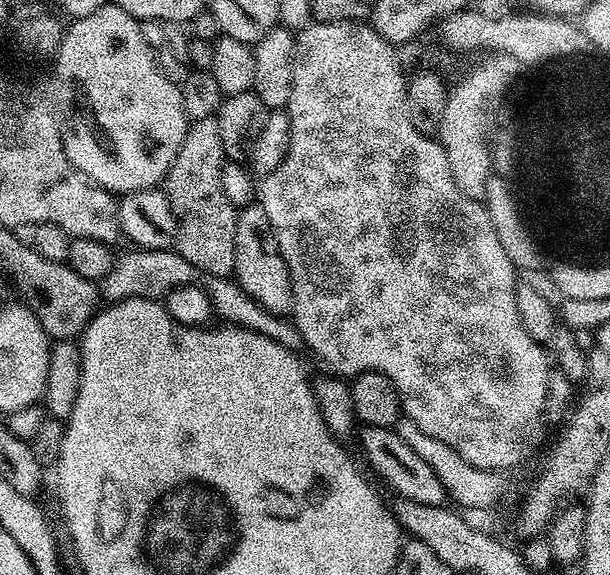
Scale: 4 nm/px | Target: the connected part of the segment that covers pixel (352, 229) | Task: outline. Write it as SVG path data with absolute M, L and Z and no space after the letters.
M359 19L337 23L316 21L298 34L293 59L293 87L285 110L291 124L289 151L281 167L258 182L257 203L265 215L269 215L279 253L289 267L295 300L293 320L297 331L303 336L303 345L311 348L331 368L328 370L340 378L354 379L361 373L385 375L393 387L397 387L402 412L411 420L411 424L421 427L421 431L429 435L432 441L453 447L453 451L461 455L463 463L504 471L521 464L538 447L543 437L549 357L544 346L534 341L525 327L521 327L515 298L517 270L509 255L505 255L501 239L497 239L497 231L486 204L461 192L453 179L443 146L434 136L413 127L407 102L408 78L405 73L403 77L403 69L395 53L398 53L396 46L372 29L370 24L363 22L362 25Z

